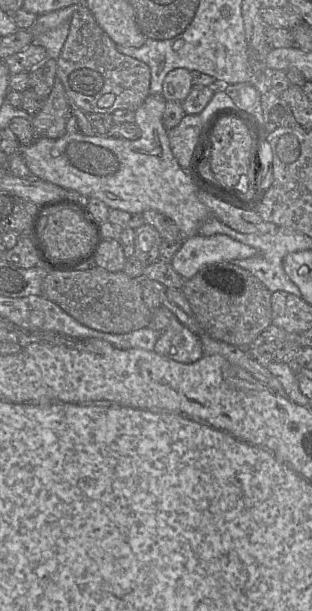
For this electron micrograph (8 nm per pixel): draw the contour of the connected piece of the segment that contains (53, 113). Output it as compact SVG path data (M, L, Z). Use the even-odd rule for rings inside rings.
M55 77L53 88L46 98L44 107L31 122L38 138L58 139L67 132L67 122L71 117L77 121L78 131L86 136L96 135L94 127L88 120L88 114L79 108L67 95L59 77Z

